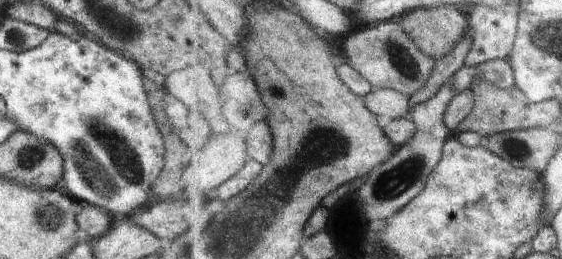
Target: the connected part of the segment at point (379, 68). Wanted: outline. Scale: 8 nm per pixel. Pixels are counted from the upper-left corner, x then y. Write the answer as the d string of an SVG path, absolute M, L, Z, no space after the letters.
M398 20L380 22L366 29L362 29L362 26L355 28L341 40L341 44L344 55L348 53L346 59L350 59L352 65L372 82L374 89L395 89L412 97L426 87L437 67L437 60L420 50Z

